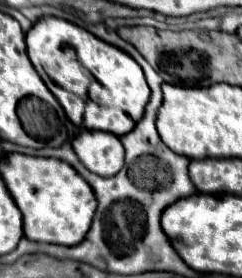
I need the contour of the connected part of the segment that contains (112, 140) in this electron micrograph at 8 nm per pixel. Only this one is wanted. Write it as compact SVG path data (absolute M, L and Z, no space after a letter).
M81 131L73 139L81 163L99 177L113 177L123 167L123 145L119 137L105 131Z

